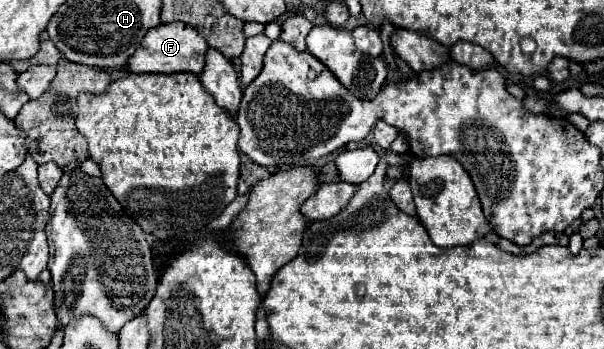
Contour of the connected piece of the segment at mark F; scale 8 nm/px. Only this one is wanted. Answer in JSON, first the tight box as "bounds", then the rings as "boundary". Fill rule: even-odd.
{"bounds":[125,21,207,75],"boundary":[[[181,21],[157,25],[149,29],[149,33],[143,37],[143,43],[135,49],[135,53],[125,63],[125,69],[131,73],[179,73],[179,71],[191,71],[195,75],[201,73],[203,61],[205,61],[207,41],[189,25]]]}

